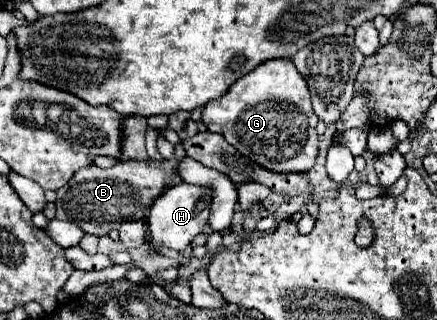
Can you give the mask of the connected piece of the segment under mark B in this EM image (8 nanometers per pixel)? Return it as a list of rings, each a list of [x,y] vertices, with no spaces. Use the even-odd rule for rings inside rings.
[[[176,145],[176,157],[170,161],[118,161],[110,169],[102,169],[96,165],[88,165],[74,173],[74,177],[56,191],[56,219],[72,221],[80,225],[84,233],[106,235],[124,221],[142,219],[144,209],[154,203],[154,199],[164,191],[166,185],[172,183],[176,175],[176,163],[184,157],[184,145]]]

